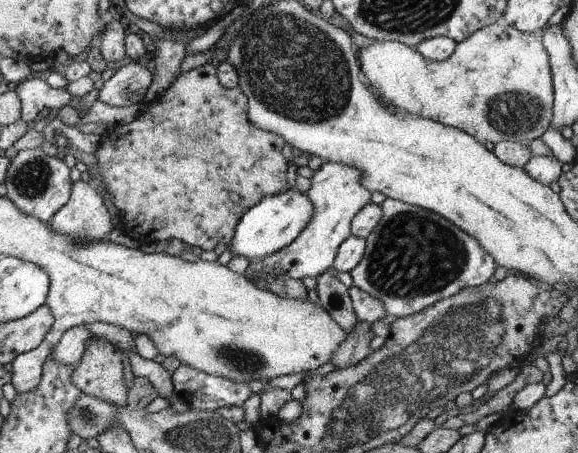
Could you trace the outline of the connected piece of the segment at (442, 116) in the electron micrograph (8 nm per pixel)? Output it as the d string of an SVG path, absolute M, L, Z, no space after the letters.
M499 20L456 43L454 52L440 62L424 60L413 48L395 42L374 41L368 46L358 47L355 56L369 88L380 92L400 112L458 129L482 145L484 142L495 145L502 140L529 143L549 128L554 98L548 52L538 35L536 32L520 32Z

